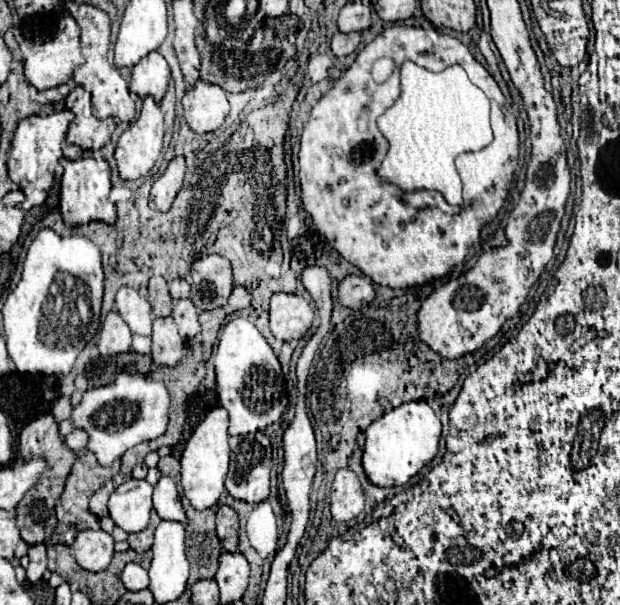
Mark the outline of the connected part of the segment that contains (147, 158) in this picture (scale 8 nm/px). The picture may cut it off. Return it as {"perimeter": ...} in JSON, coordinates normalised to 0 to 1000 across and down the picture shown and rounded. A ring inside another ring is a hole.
{"perimeter":[[[237,159],[231,165],[231,179],[224,185],[224,192],[208,205],[208,212],[192,225],[189,245],[185,245],[184,261],[189,269],[192,291],[198,298],[218,298],[234,291],[253,268],[260,245],[263,245],[263,228],[266,228],[266,205],[263,205],[263,185],[256,179],[256,172]]]}

